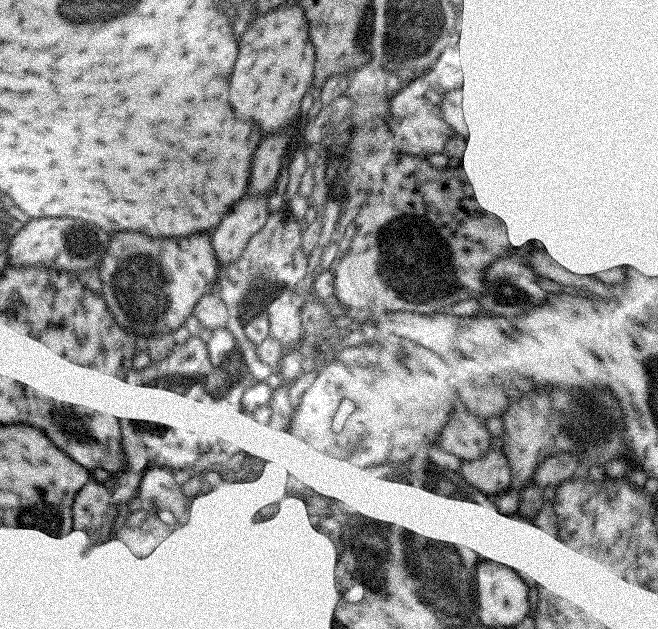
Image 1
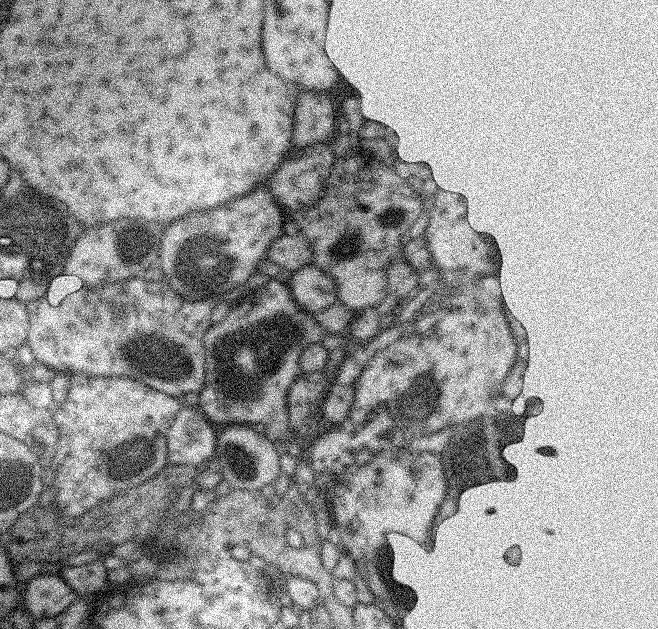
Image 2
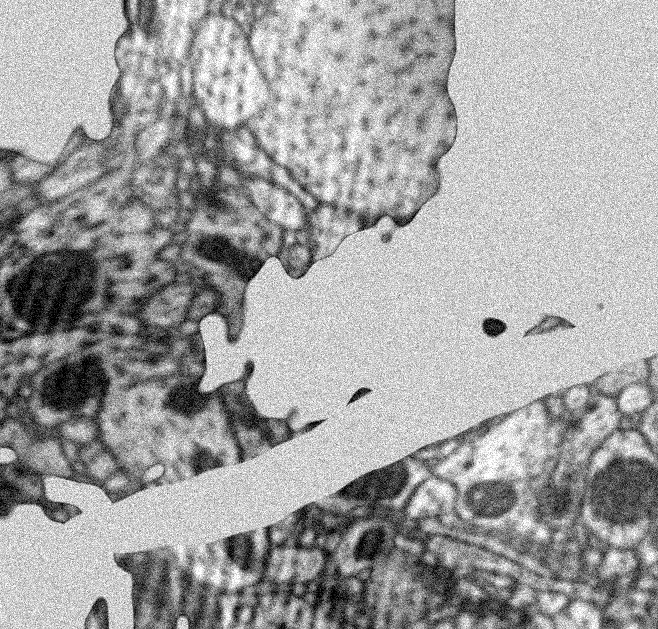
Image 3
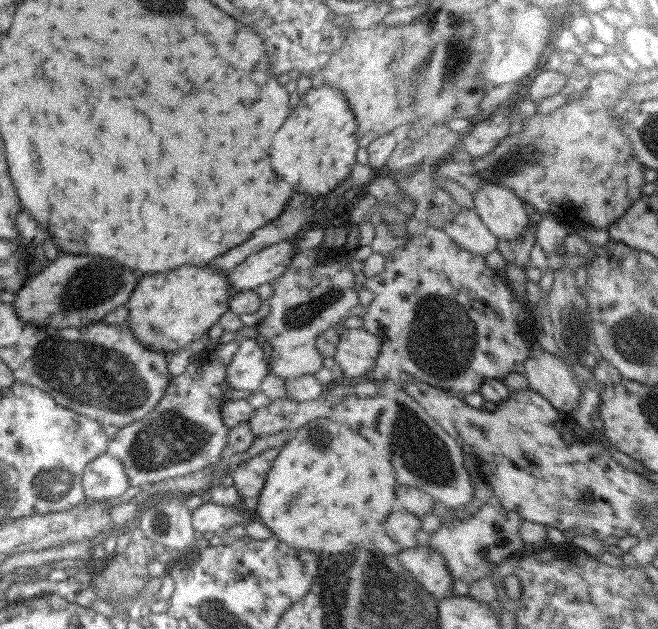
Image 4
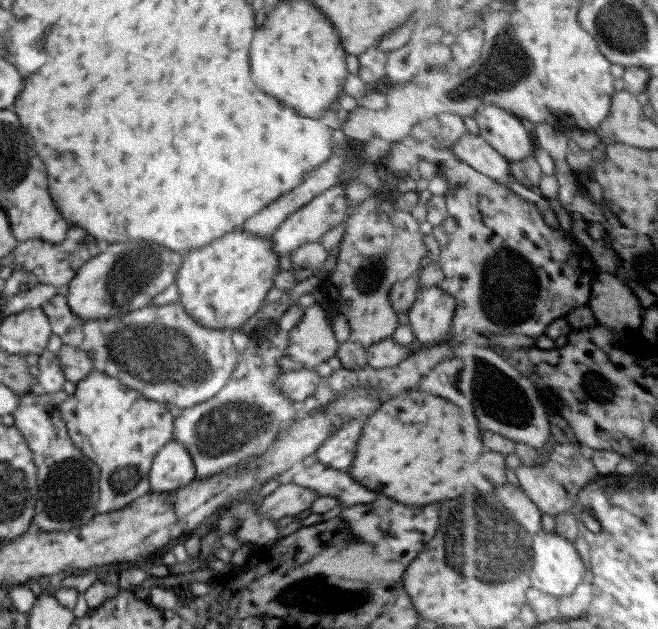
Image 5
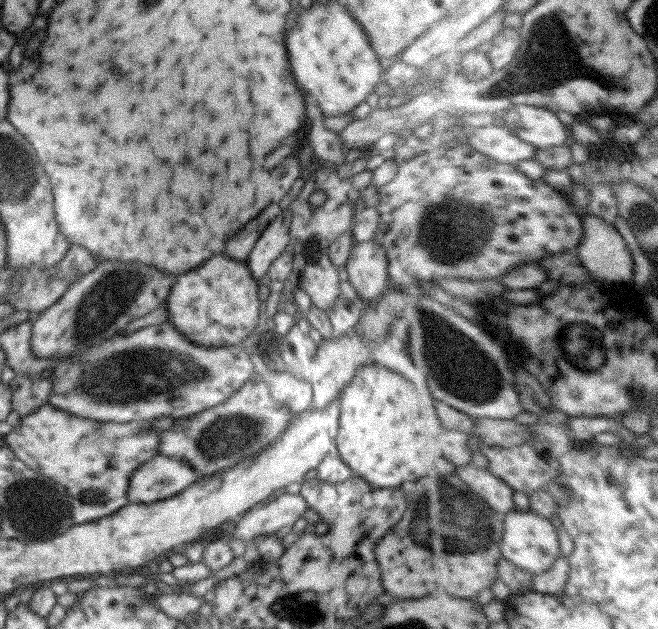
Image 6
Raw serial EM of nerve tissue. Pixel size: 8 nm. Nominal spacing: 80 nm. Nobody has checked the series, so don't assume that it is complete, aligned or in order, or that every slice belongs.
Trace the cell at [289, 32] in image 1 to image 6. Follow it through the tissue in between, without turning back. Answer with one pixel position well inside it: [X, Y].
[334, 62]

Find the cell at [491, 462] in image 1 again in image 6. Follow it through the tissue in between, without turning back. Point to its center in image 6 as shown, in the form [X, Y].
[499, 495]

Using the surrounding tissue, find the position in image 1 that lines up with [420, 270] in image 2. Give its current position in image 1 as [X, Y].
[330, 307]

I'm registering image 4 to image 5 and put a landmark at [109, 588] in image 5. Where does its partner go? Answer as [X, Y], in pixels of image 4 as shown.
[36, 582]

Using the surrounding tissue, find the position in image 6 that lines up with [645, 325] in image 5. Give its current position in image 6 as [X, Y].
[643, 274]

